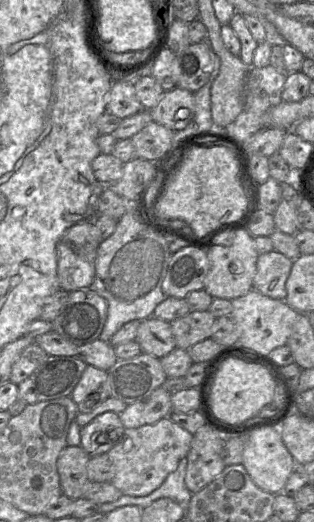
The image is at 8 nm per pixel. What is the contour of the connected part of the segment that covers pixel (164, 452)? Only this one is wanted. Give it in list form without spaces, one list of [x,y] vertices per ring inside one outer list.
[[[164,417],[154,424],[137,428],[125,428],[122,438],[107,452],[114,466],[111,483],[129,496],[147,496],[174,472],[182,458],[186,458],[193,439],[193,434],[185,430],[169,417]]]

